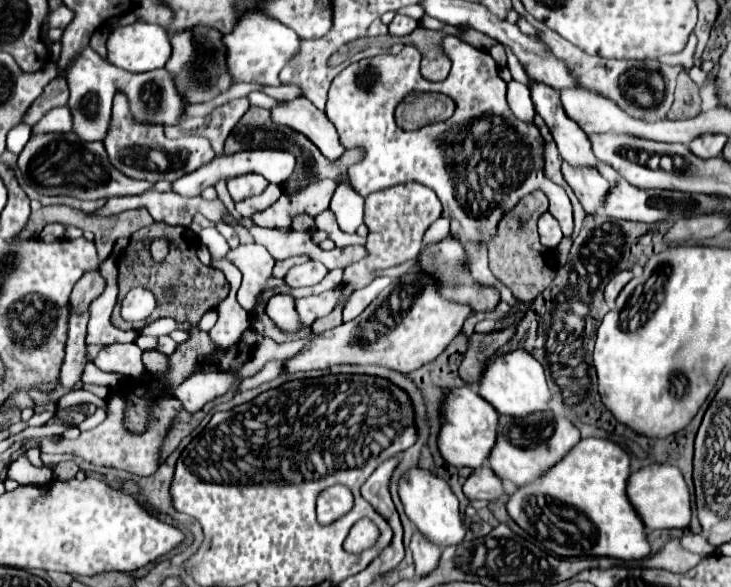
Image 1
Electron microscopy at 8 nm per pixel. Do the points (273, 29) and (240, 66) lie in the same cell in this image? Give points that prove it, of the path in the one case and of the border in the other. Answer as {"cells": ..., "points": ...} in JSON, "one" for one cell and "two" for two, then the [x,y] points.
{"cells":"one","points":[[256,48]]}

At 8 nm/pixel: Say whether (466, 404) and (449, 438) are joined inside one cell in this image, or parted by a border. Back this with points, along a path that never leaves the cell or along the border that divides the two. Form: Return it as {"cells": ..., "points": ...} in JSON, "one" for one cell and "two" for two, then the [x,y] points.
{"cells":"one","points":[[456,430]]}

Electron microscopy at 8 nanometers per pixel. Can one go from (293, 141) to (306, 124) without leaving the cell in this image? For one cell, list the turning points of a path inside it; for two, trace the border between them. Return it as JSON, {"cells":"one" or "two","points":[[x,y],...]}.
{"cells":"two","points":[[270,111],[272,121],[275,124],[287,126],[287,128],[291,128],[295,132],[304,134],[317,146],[322,155],[329,160]]}

